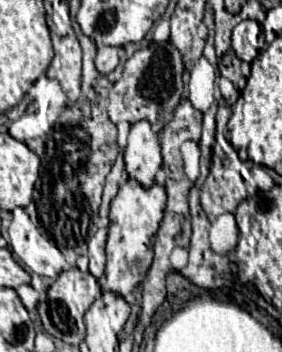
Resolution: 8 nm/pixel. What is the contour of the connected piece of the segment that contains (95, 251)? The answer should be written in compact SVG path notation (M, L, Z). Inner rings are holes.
M100 228L87 242L88 258L90 258L90 274L98 280L104 274L104 246L106 246L106 228Z

